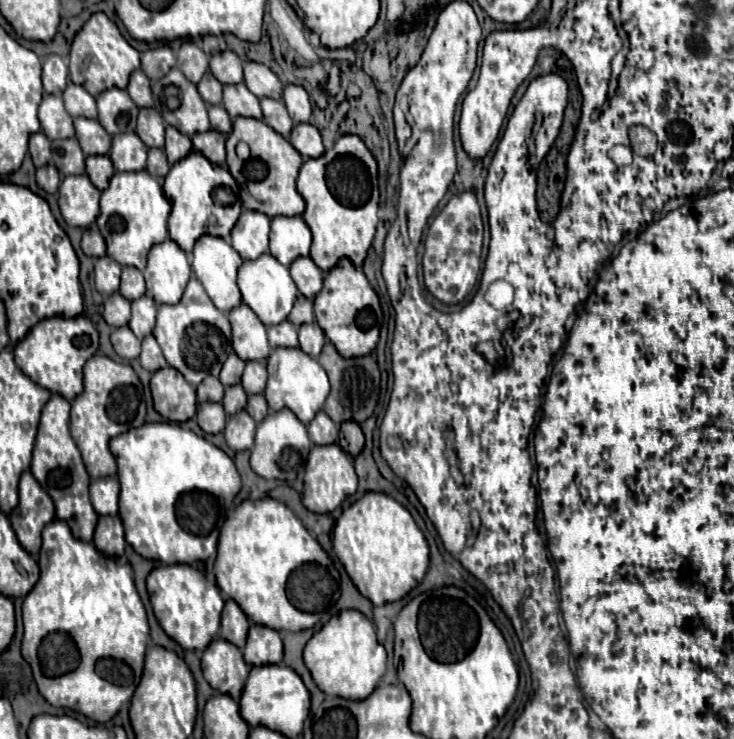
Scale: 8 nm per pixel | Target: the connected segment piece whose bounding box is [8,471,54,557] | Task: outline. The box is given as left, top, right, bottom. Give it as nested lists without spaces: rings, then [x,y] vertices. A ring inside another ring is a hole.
[[[24,471],[18,487],[18,507],[10,513],[12,529],[20,545],[32,555],[38,557],[40,551],[40,531],[46,523],[54,521],[54,503],[50,495],[36,483],[30,471]]]

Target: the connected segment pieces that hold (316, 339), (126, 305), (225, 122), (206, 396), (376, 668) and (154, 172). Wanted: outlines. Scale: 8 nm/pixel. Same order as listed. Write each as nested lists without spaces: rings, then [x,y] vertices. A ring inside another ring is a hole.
[[[306,323],[298,327],[298,337],[300,337],[300,349],[312,357],[318,357],[322,347],[324,347],[324,331],[320,329],[318,323]]]
[[[112,293],[104,301],[104,319],[110,327],[122,327],[128,325],[128,315],[130,315],[130,301],[124,299],[120,293]]]
[[[210,105],[208,107],[208,115],[210,115],[210,123],[212,123],[214,131],[220,131],[224,135],[228,135],[232,131],[232,119],[224,111],[222,105]]]
[[[208,375],[208,379],[204,379],[196,387],[196,393],[198,393],[198,401],[216,401],[218,403],[224,397],[224,387],[218,377]]]
[[[344,609],[338,615],[332,615],[330,621],[312,635],[312,639],[304,647],[304,663],[310,669],[314,683],[326,693],[326,695],[340,695],[344,699],[366,699],[374,687],[378,685],[380,677],[386,671],[386,651],[376,639],[376,627],[370,619],[366,619],[360,611]]]
[[[148,149],[148,165],[146,165],[146,171],[154,179],[158,179],[158,181],[162,181],[168,175],[170,165],[168,165],[166,155],[164,155],[162,149]]]

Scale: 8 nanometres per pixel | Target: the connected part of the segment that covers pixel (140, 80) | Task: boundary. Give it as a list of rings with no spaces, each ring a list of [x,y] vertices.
[[[140,69],[132,71],[126,91],[128,91],[128,95],[132,97],[132,101],[134,101],[138,107],[150,107],[150,105],[152,105],[150,79],[148,79]]]

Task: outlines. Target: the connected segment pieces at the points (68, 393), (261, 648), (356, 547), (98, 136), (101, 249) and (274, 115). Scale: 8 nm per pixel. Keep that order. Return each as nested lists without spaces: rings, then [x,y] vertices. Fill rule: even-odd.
[[[84,315],[74,319],[50,317],[42,319],[32,331],[14,347],[16,365],[38,385],[66,399],[74,399],[82,391],[82,367],[98,351],[98,331]]]
[[[250,625],[244,647],[244,661],[254,665],[268,665],[282,661],[282,639],[278,631],[264,625]]]
[[[370,491],[342,511],[334,525],[332,549],[358,591],[374,605],[402,599],[428,571],[430,549],[422,531],[408,509],[384,493]]]
[[[74,119],[76,139],[84,155],[106,155],[112,145],[112,137],[104,131],[104,127],[96,119]]]
[[[96,225],[88,227],[84,233],[82,233],[82,251],[88,255],[88,257],[100,257],[100,255],[106,255],[106,243],[98,231]]]
[[[264,97],[260,101],[260,105],[262,105],[262,113],[264,113],[264,123],[268,123],[274,131],[278,131],[280,135],[284,135],[288,139],[288,131],[292,131],[294,123],[292,123],[284,103]]]

